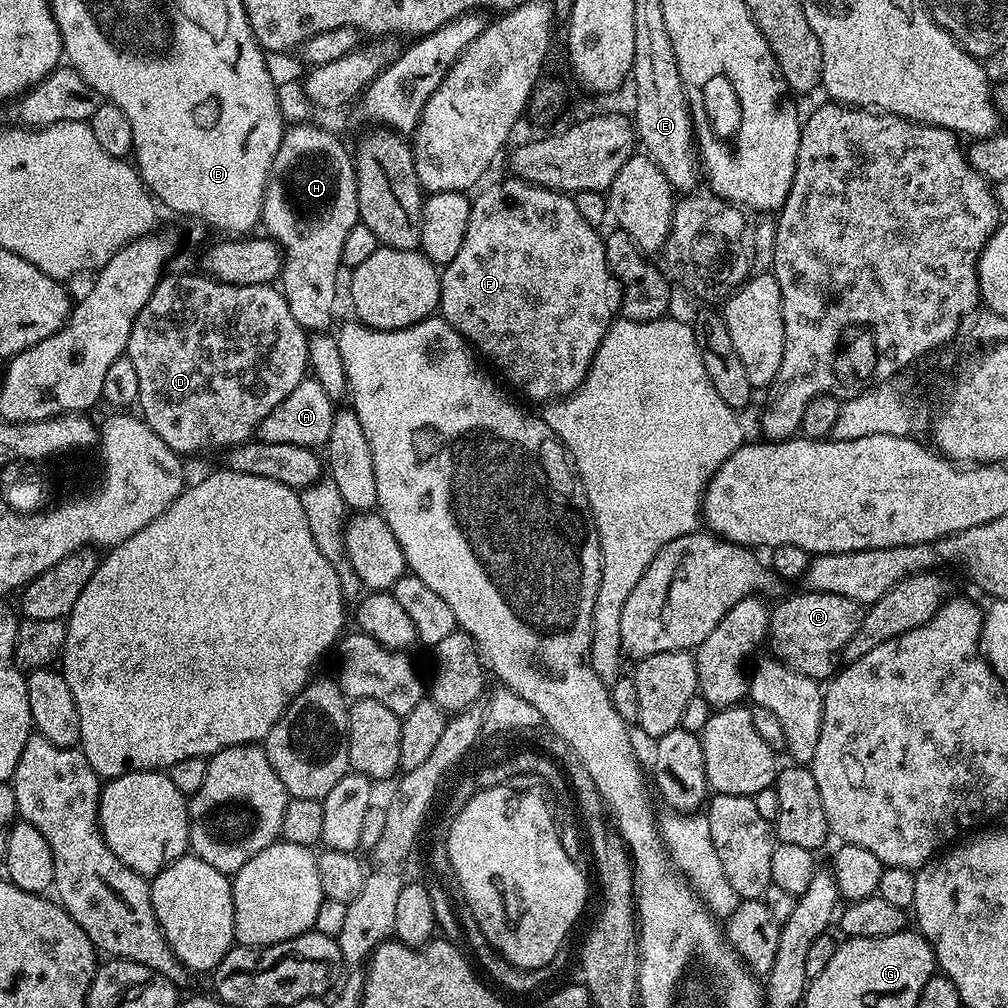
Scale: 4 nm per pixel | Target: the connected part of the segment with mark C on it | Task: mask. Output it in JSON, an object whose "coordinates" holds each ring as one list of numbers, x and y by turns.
{"coordinates":[[800,590,797,596,771,609,766,640,769,645,772,643,771,655,775,659,789,664,796,672,824,682,837,671,838,657,859,629,861,617,861,605,850,598,829,592]]}

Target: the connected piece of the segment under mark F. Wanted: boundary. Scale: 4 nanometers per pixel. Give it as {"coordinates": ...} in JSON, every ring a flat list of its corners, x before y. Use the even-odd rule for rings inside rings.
{"coordinates":[[507,179,501,184,490,185,480,197,472,200,466,238,462,238,462,247,454,257,454,262,443,265,440,272,438,312,450,327,458,330,458,334,464,337,485,361,488,359,522,395,529,396,532,400,540,400,539,402,555,402,572,395,582,386,602,338,606,338,609,326,617,319,620,311,620,284,612,276,610,266,606,262,604,236,592,229,591,222,580,213,580,208,572,201,575,199,571,195,554,192,551,188,538,188,534,184,527,184,524,180]]}

